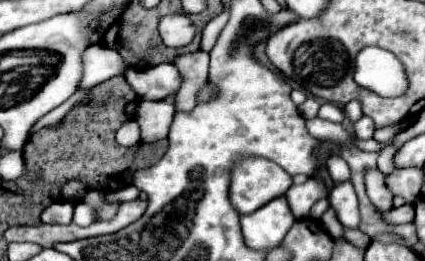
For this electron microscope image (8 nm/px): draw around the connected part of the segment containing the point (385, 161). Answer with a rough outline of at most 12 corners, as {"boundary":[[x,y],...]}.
{"boundary":[[388,146],[378,156],[378,170],[390,174],[398,148]]}

